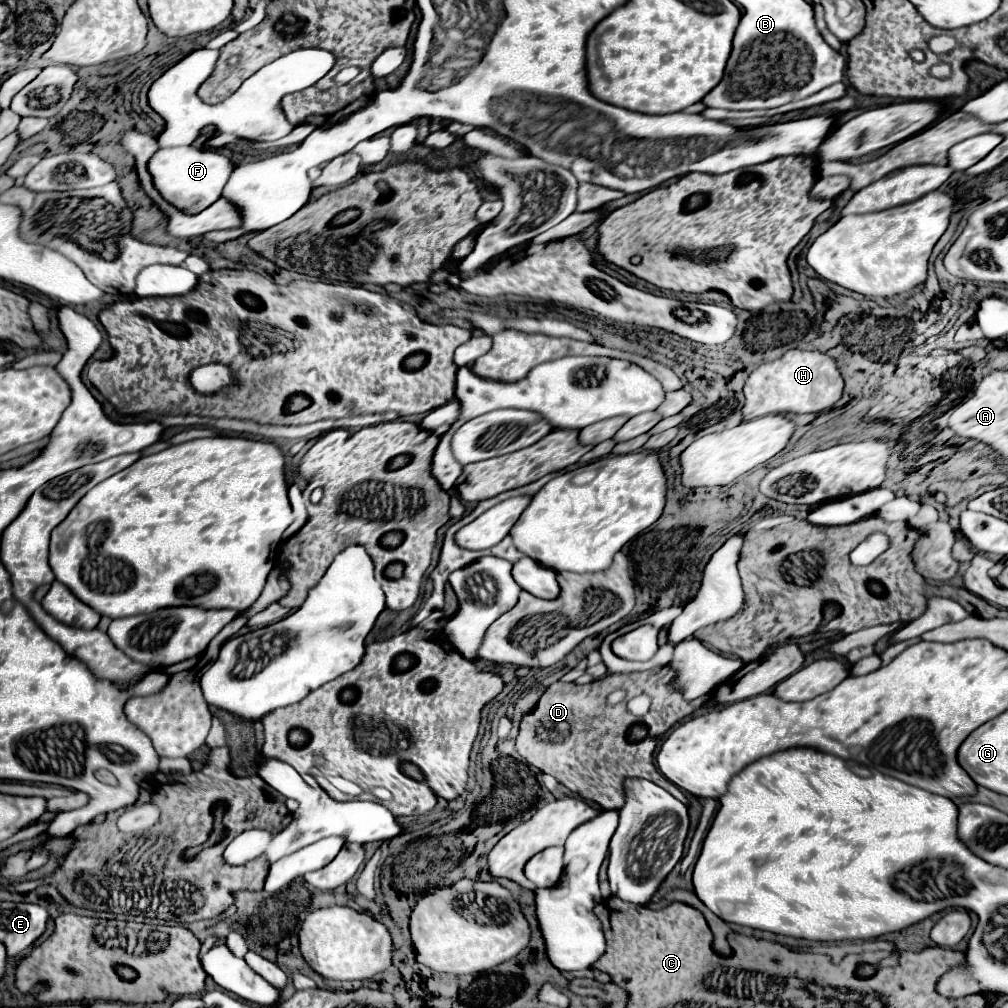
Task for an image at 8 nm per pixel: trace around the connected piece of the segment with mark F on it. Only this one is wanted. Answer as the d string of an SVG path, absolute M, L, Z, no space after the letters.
M193 146L161 148L151 158L151 174L155 176L155 188L163 192L163 198L183 212L201 212L211 206L223 192L229 176L235 170L235 162L217 150L197 150Z

